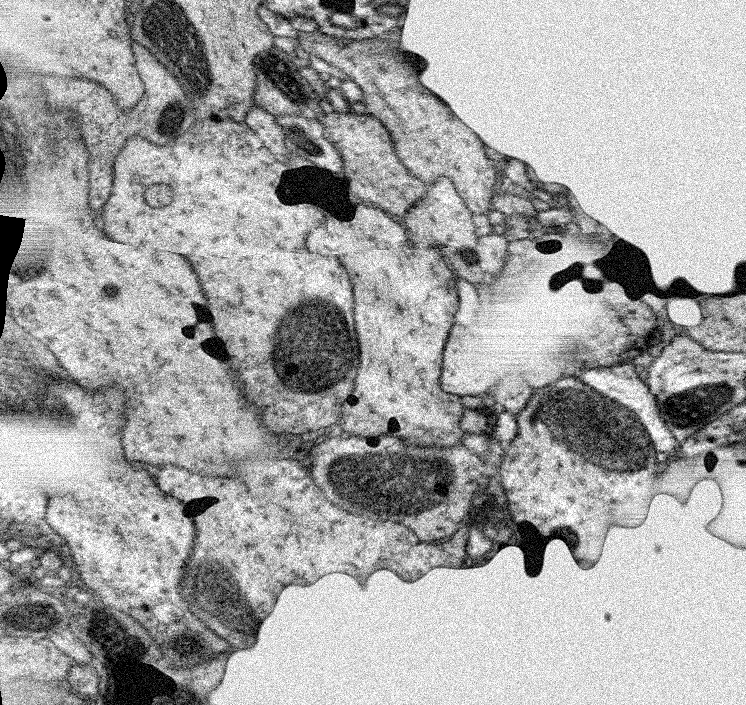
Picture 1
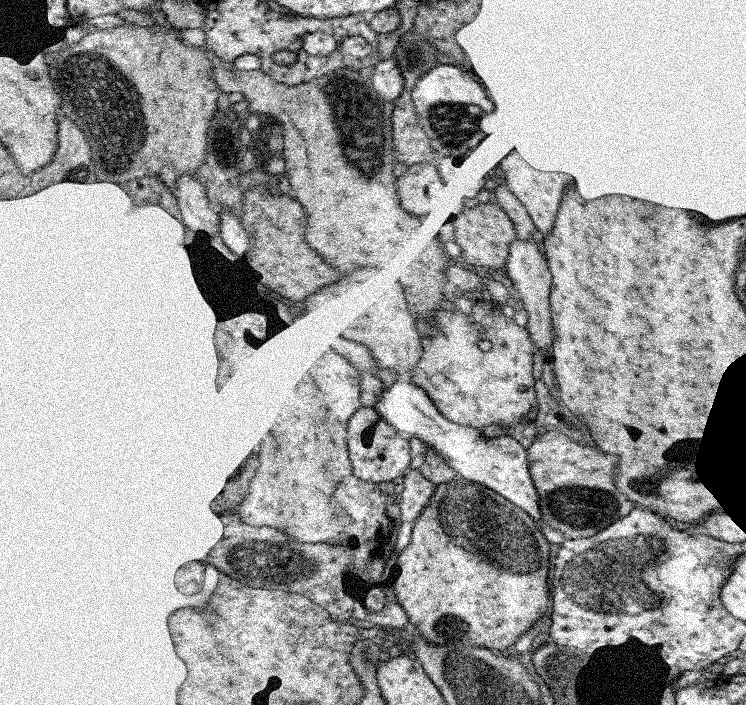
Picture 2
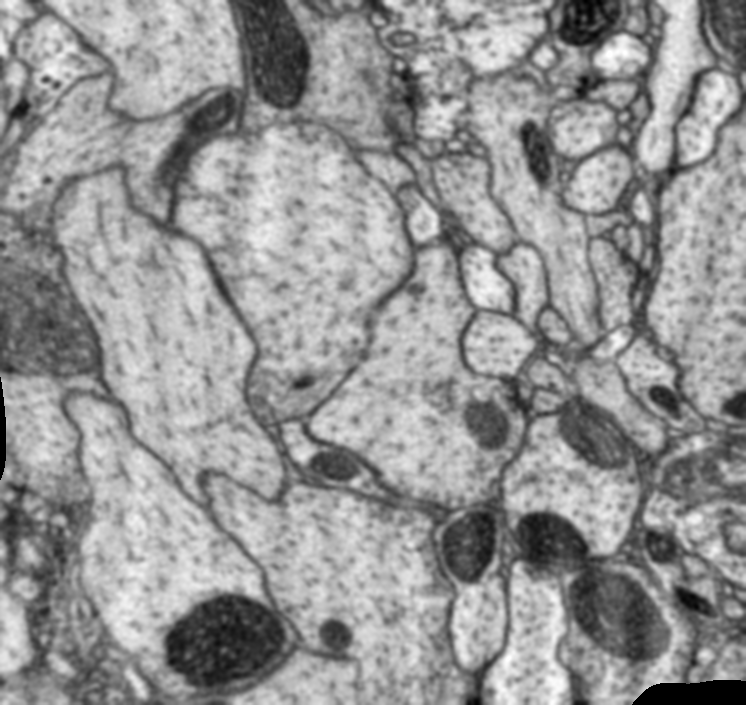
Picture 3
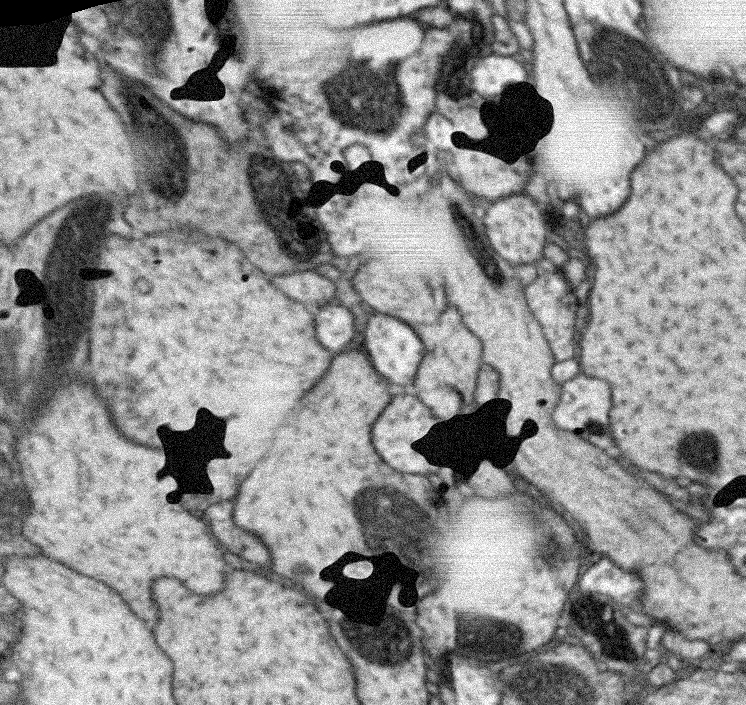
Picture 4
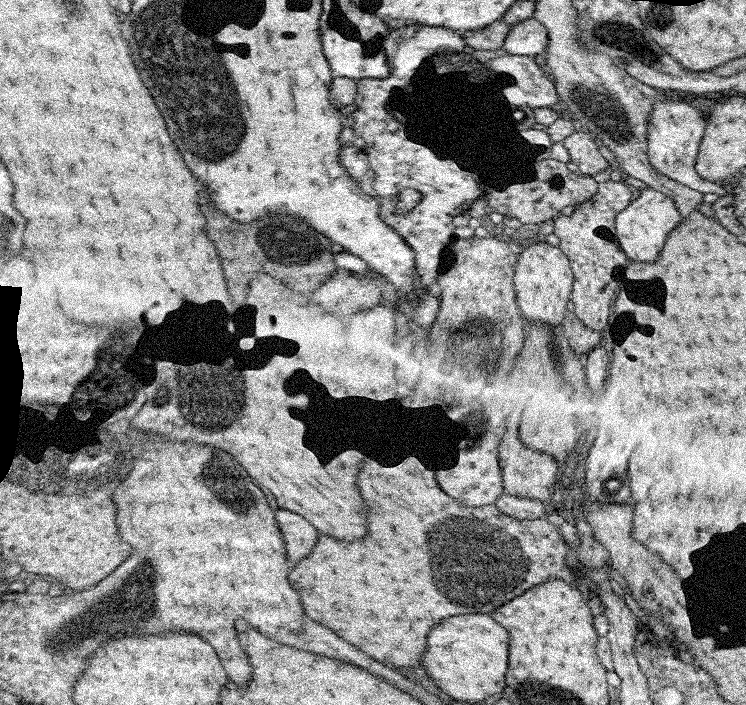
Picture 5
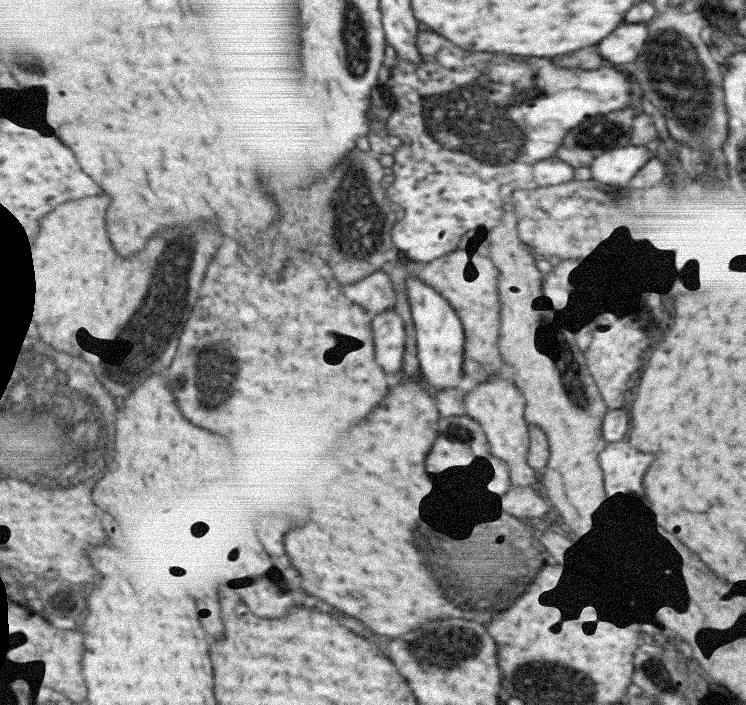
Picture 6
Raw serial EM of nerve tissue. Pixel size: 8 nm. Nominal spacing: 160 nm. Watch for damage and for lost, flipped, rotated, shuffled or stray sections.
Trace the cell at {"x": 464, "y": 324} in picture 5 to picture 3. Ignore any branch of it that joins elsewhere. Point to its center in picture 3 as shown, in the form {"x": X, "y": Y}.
{"x": 463, "y": 182}

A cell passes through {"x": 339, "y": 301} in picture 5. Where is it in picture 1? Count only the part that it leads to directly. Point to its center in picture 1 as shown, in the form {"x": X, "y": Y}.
{"x": 267, "y": 126}

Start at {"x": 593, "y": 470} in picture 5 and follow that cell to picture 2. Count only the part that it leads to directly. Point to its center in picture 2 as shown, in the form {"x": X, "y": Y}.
{"x": 578, "y": 491}

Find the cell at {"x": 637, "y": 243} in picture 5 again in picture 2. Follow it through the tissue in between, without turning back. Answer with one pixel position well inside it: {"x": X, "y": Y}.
{"x": 534, "y": 176}

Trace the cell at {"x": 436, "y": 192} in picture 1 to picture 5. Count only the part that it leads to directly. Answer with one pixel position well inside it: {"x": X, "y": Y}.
{"x": 526, "y": 474}

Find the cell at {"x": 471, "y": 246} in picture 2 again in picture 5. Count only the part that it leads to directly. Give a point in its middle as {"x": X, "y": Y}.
{"x": 544, "y": 280}

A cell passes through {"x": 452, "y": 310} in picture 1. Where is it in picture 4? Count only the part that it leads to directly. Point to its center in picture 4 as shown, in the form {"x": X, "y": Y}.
{"x": 343, "y": 522}

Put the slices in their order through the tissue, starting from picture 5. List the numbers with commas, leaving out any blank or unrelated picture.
5, 6, 4, 3, 2, 1

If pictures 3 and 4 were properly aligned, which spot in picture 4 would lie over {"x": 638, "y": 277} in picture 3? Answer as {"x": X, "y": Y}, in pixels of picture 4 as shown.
{"x": 575, "y": 315}

